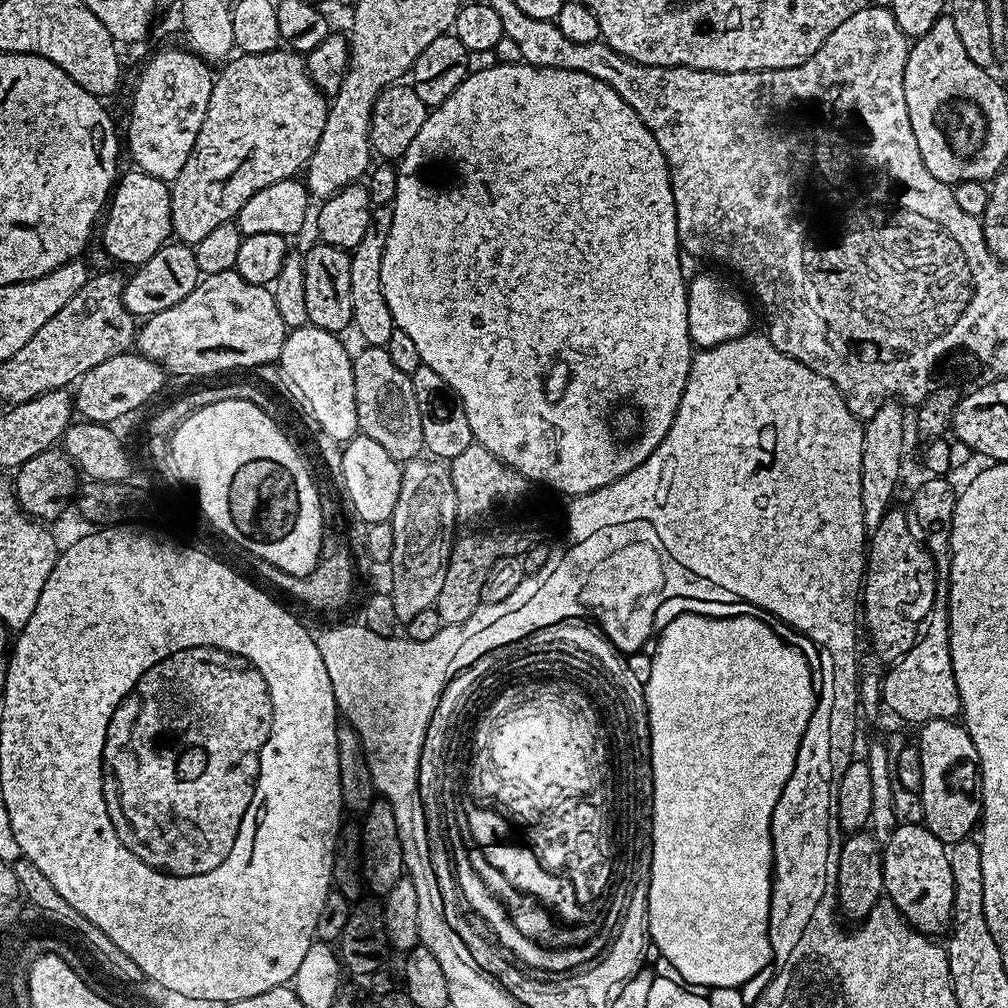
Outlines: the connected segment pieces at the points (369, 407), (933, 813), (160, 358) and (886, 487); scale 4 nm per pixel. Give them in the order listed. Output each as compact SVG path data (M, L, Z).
M364 346L361 349L352 359L360 432L378 442L397 463L405 464L415 460L425 447L412 377L396 367L387 347Z
M952 718L929 720L919 729L922 782L918 793L924 807L922 823L947 846L971 837L972 827L982 820L980 759L963 723Z
M231 270L224 273L205 275L201 279L200 285L194 290L190 290L190 294L186 294L186 298L182 298L182 302L178 302L158 314L147 317L139 325L134 348L136 352L160 364L164 371L172 376L173 374L176 376L212 376L215 372L232 372L235 368L260 368L263 364L275 365L282 354L285 335L286 329L282 322L282 314L278 314L278 302L274 302L274 294L271 287L255 284L254 282L246 282L246 278L242 278L235 270Z
M899 403L884 404L873 417L864 424L862 438L862 510L859 519L864 519L863 527L876 529L878 522L893 507L896 487L900 484L900 467L904 464L904 412Z

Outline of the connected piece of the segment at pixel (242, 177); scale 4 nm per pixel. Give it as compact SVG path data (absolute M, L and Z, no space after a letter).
M277 50L237 57L237 60L229 59L213 79L210 106L206 106L202 130L198 130L198 138L194 138L194 150L190 150L186 166L182 166L178 178L170 184L172 236L181 244L199 244L216 226L235 221L242 206L246 206L258 190L274 182L293 179L299 173L296 171L299 168L301 171L314 154L326 126L330 104L308 76L303 55L291 50Z

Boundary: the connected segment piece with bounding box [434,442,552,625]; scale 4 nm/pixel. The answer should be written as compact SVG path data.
M473 442L458 454L458 458L450 461L450 471L454 482L454 494L458 498L456 511L456 539L452 542L452 553L446 570L446 582L442 582L442 590L438 590L438 598L434 605L441 625L466 622L470 614L481 605L480 593L487 574L498 558L507 555L522 557L528 548L534 547L545 539L552 528L552 504L548 501L549 493L538 491L537 485L518 470L502 461L490 450L486 450Z

